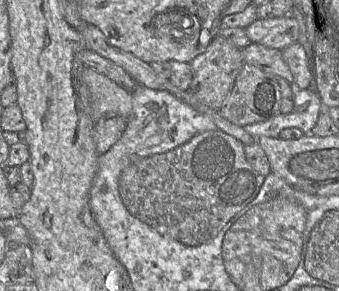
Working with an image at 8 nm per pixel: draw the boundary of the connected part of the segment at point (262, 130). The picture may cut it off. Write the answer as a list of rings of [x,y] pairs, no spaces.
[[[313,88],[295,89],[294,109],[290,114],[282,114],[266,122],[255,123],[244,127],[245,131],[256,139],[262,136],[278,138],[286,128],[298,128],[304,135],[311,135],[319,115],[322,112],[322,101]]]

